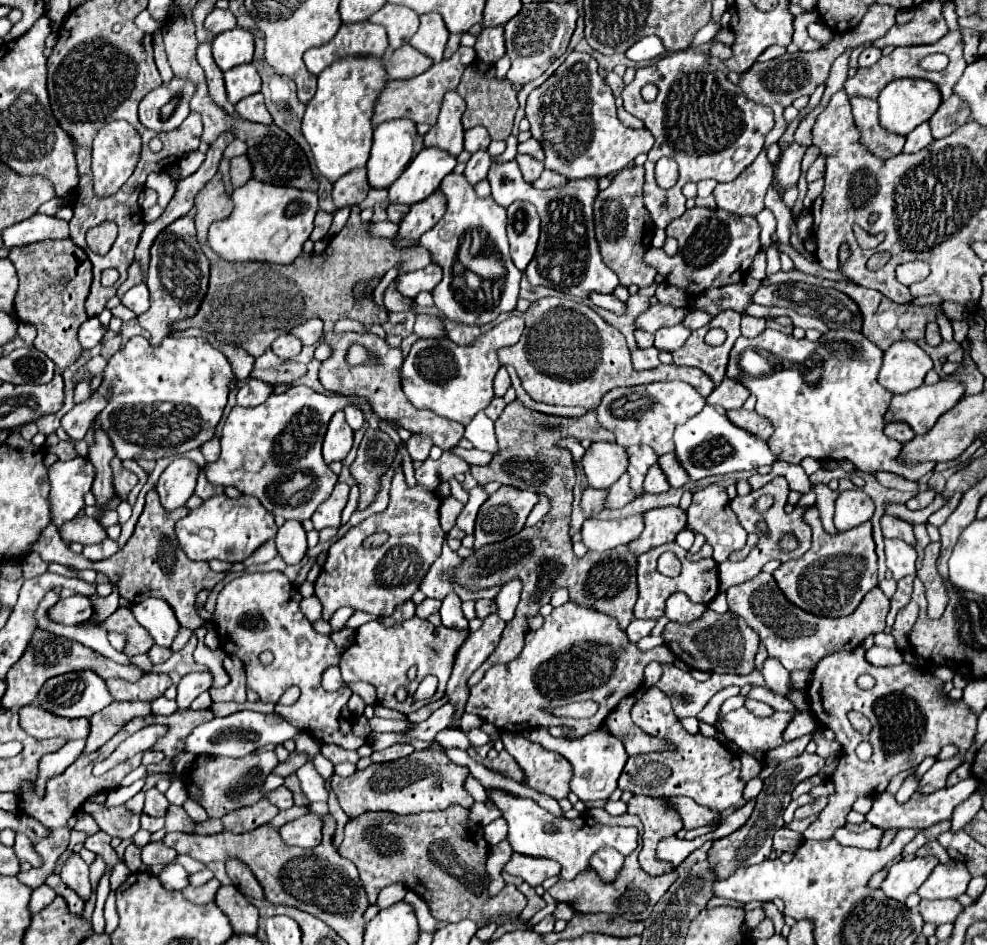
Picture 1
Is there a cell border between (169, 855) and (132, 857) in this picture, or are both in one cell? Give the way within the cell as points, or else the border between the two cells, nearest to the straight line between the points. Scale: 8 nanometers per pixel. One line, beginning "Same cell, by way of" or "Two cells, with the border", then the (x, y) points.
Two cells, with the border (142, 848), (141, 859), (142, 862), (145, 863), (146, 866), (148, 866)

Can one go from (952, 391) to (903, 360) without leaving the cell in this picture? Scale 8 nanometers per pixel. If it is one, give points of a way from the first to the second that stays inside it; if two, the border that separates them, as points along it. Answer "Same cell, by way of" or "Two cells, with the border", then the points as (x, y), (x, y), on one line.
Two cells, with the border (894, 397), (900, 397), (901, 395), (909, 393), (909, 391), (912, 391), (913, 389), (916, 389), (917, 387), (920, 387), (922, 384), (924, 384)

